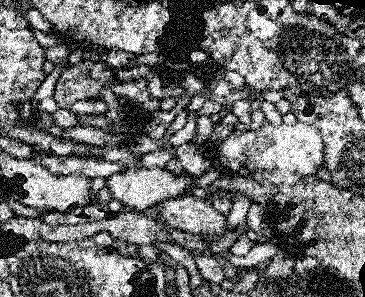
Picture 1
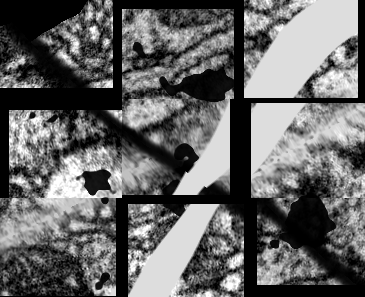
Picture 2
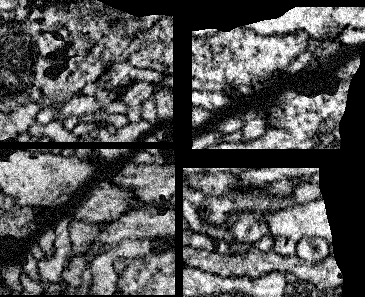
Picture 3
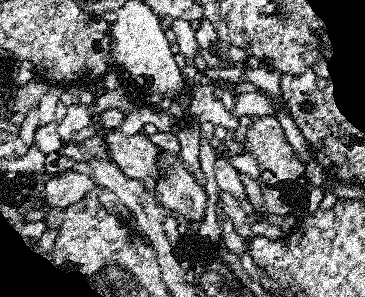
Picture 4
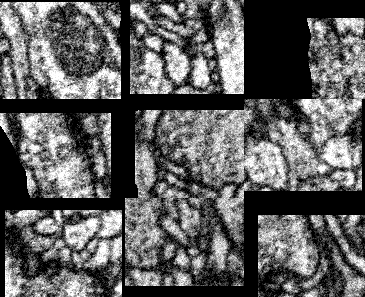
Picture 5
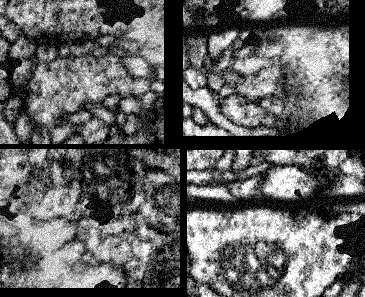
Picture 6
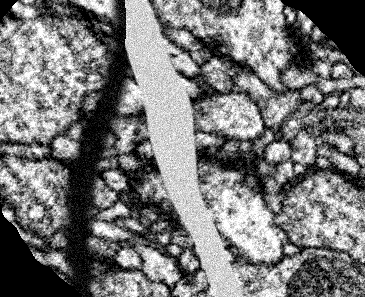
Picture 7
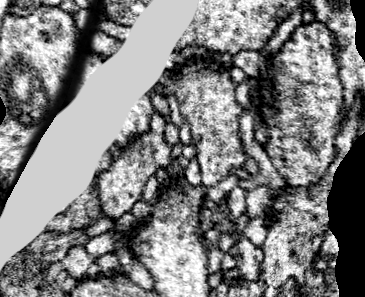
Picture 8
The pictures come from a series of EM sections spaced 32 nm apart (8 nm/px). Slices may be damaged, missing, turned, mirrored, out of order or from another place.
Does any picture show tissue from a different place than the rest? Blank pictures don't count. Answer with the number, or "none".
none

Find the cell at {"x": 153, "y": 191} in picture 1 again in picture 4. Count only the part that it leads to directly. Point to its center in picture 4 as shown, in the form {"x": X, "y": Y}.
{"x": 177, "y": 191}

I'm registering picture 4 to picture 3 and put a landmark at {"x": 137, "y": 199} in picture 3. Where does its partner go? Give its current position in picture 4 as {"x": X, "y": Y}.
{"x": 153, "y": 182}

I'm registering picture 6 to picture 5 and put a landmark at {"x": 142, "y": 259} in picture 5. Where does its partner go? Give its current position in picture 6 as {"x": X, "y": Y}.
{"x": 113, "y": 69}

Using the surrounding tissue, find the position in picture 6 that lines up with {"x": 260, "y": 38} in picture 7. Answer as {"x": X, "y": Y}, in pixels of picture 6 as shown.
{"x": 324, "y": 250}

